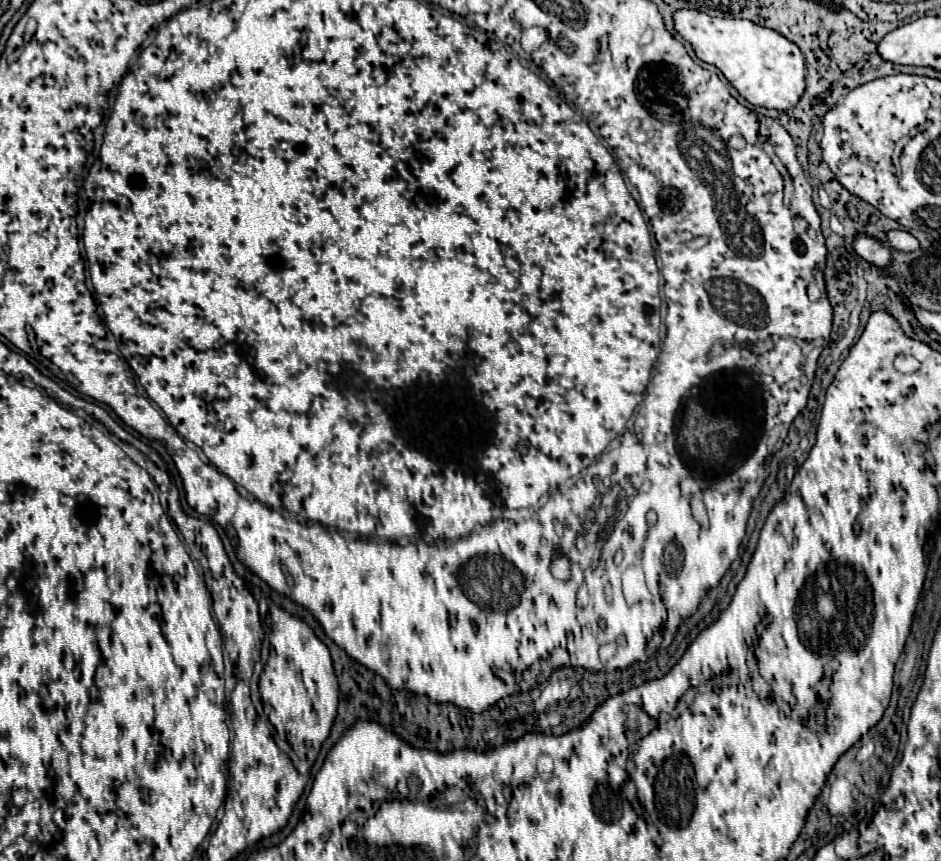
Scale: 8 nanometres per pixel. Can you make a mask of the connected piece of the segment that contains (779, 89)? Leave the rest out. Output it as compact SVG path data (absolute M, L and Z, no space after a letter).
M681 9L673 19L675 29L693 45L697 57L715 65L751 105L787 111L799 103L805 91L807 61L793 41L749 19L719 19L693 9Z

